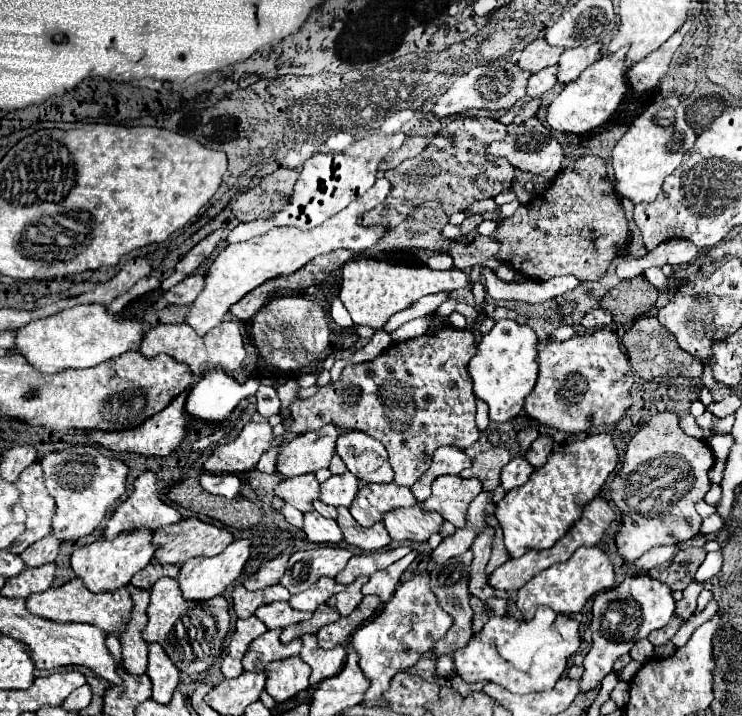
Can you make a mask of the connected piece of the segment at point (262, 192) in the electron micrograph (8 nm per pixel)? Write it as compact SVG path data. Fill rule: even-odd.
M279 169L263 177L257 187L247 189L243 195L239 195L233 205L233 215L239 221L271 217L287 203L287 197L293 193L293 183L297 175L297 169Z

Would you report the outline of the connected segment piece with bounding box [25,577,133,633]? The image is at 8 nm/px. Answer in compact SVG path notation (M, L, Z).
M79 577L67 581L61 587L51 587L49 591L29 595L29 599L25 599L25 605L33 615L39 615L39 617L45 617L51 621L61 621L61 623L71 623L71 621L91 623L91 625L103 629L105 633L109 633L109 631L121 633L123 625L129 621L129 609L133 607L129 591L125 587L117 589L117 591L105 591L105 593L89 593Z

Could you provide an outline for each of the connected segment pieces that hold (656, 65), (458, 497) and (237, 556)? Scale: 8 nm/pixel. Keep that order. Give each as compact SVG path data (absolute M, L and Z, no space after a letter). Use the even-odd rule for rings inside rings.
M677 31L669 41L665 41L663 47L659 47L657 51L653 51L653 55L641 59L639 63L635 63L629 73L629 85L633 87L633 91L649 91L653 87L659 85L661 77L667 73L669 63L673 59L673 53L677 51L677 47L683 43L683 33Z
M443 475L441 479L433 481L433 493L421 505L425 507L425 511L441 513L443 519L453 523L455 527L465 527L467 507L479 491L481 481L475 477L463 479L459 475Z
M235 539L233 543L229 543L225 547L225 551L221 551L215 557L197 557L197 559L189 559L181 565L179 571L179 587L183 591L183 597L189 601L203 601L203 599L211 599L215 595L221 595L225 591L227 585L231 585L243 571L243 565L249 559L249 551L251 551L251 543L249 539Z

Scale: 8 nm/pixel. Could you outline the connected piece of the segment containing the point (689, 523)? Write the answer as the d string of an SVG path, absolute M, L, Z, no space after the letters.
M669 411L655 415L629 441L625 461L611 483L611 499L623 513L623 527L615 537L623 559L633 563L653 547L677 545L701 531L701 517L695 505L711 487L707 473L713 463L709 445L683 433L679 417Z

